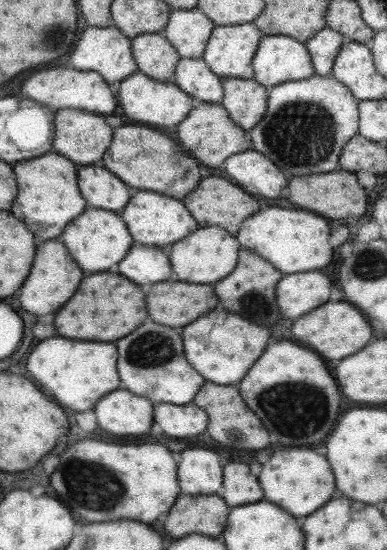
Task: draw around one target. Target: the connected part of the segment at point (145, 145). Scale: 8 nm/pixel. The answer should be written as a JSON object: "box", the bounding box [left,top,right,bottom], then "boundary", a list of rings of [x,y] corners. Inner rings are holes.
{"box":[99,125,200,199],"boundary":[[[121,125],[114,128],[112,141],[99,163],[128,187],[148,189],[174,199],[182,199],[196,187],[200,179],[200,165],[188,153],[179,143],[176,145],[170,137],[158,133],[154,127]]]}

